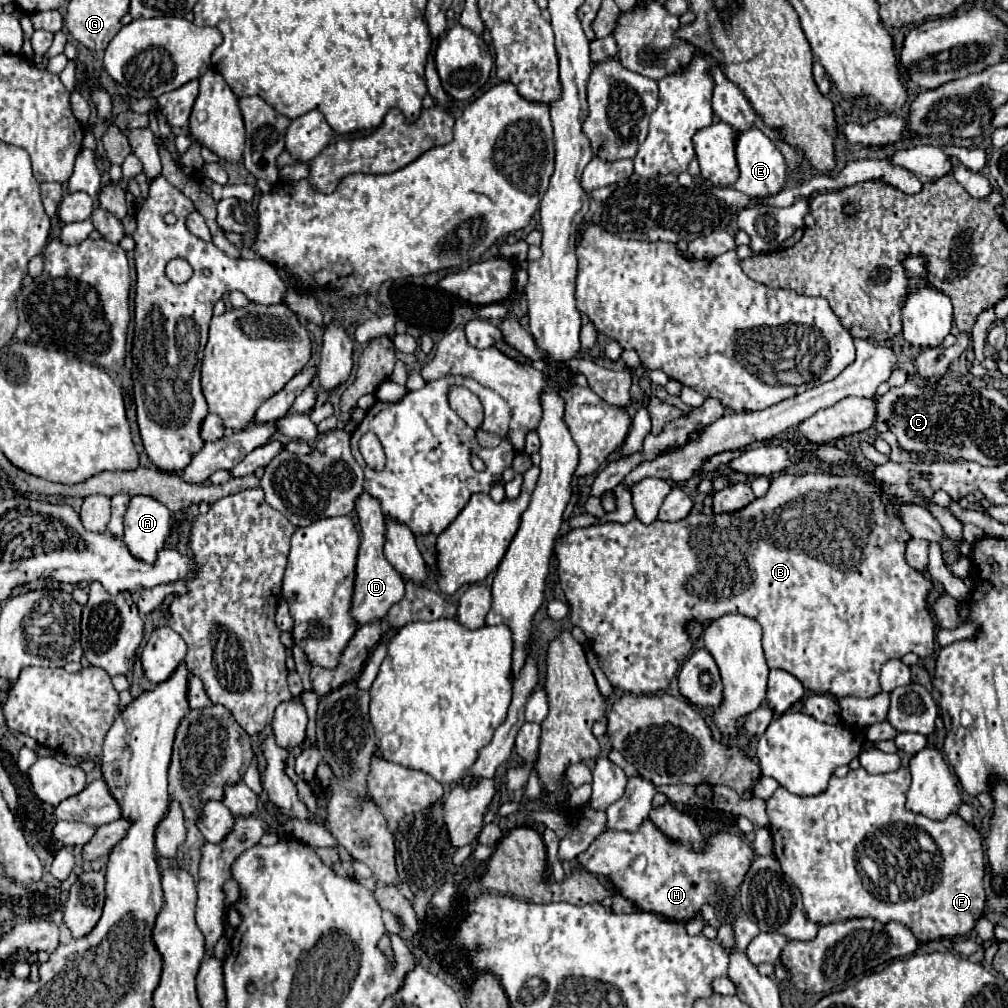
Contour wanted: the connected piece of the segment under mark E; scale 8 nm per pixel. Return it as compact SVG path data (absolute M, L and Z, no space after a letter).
M750 127L746 131L738 131L736 135L736 161L740 169L740 177L734 183L734 189L748 197L770 197L776 195L786 183L786 161L778 147L758 129Z

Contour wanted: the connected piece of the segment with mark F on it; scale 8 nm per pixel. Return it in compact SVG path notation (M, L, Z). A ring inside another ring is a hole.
M858 767L856 771L848 771L846 777L832 777L828 789L820 795L800 797L800 795L790 793L784 787L778 787L774 791L774 795L768 799L768 819L770 819L770 833L774 837L774 855L780 861L782 871L800 889L804 909L806 909L806 915L810 921L814 921L816 925L826 925L826 923L846 921L846 919L854 919L854 917L872 917L872 919L878 919L882 923L890 923L890 921L902 923L920 941L934 941L934 939L942 939L942 937L956 937L956 935L970 933L974 923L984 915L984 899L986 899L984 875L986 873L984 873L984 849L982 849L982 839L980 839L978 829L974 825L966 823L958 813L952 813L942 821L934 821L934 819L928 819L920 813L908 811L904 807L908 785L910 785L908 767L900 767L896 771L882 773L882 775L870 775L866 769ZM924 837L930 837L932 843L924 843Z

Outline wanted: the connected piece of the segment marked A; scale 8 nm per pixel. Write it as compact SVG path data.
M132 497L124 517L124 545L144 563L154 563L170 535L172 515L152 497Z

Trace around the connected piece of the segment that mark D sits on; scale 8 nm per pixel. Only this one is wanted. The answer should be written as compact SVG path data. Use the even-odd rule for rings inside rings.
M362 491L356 499L356 513L358 523L362 531L362 545L358 553L358 565L356 565L356 585L354 585L354 601L352 601L352 617L358 621L358 625L364 625L368 621L384 619L388 609L404 597L404 581L396 573L396 569L386 561L384 557L384 535L386 535L386 521L380 507L380 501L372 497L370 493Z

